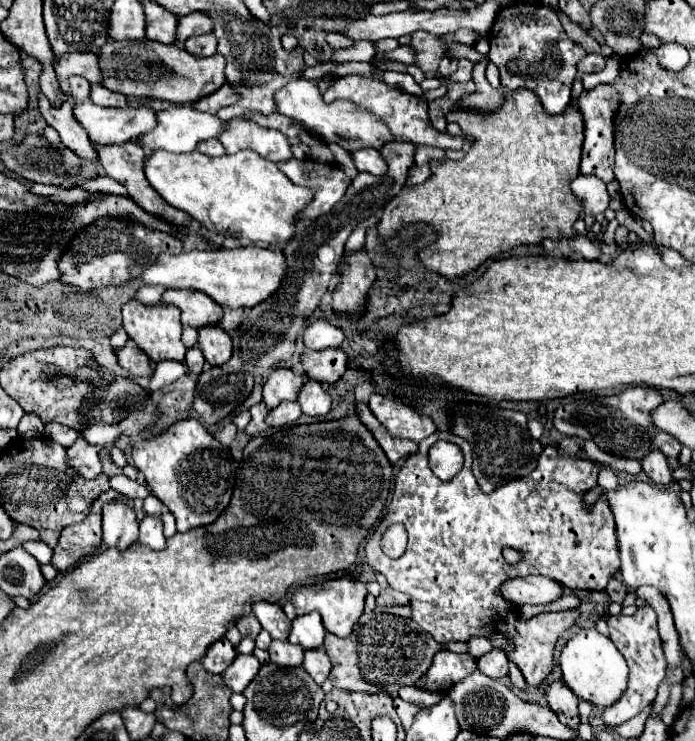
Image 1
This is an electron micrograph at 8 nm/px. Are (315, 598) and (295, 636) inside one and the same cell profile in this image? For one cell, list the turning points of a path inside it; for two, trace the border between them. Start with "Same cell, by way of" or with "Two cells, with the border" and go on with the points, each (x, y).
Two cells, with the border (299, 615), (309, 614), (313, 611), (320, 613), (324, 628), (327, 630), (327, 633)

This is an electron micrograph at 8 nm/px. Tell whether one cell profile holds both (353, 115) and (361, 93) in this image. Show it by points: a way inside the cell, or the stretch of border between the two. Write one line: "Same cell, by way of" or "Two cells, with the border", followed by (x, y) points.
Two cells, with the border (322, 94), (322, 100), (327, 103), (345, 100), (366, 108), (366, 110), (380, 118), (382, 122), (386, 123), (395, 139)

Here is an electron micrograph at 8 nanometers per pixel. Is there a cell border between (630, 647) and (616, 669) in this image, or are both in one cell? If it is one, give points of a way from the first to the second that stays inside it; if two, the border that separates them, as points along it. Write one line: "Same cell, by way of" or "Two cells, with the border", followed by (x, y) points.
Two cells, with the border (602, 709), (611, 706), (622, 696), (626, 691), (629, 678), (629, 668), (625, 658), (618, 650), (618, 647), (614, 646), (609, 636)

